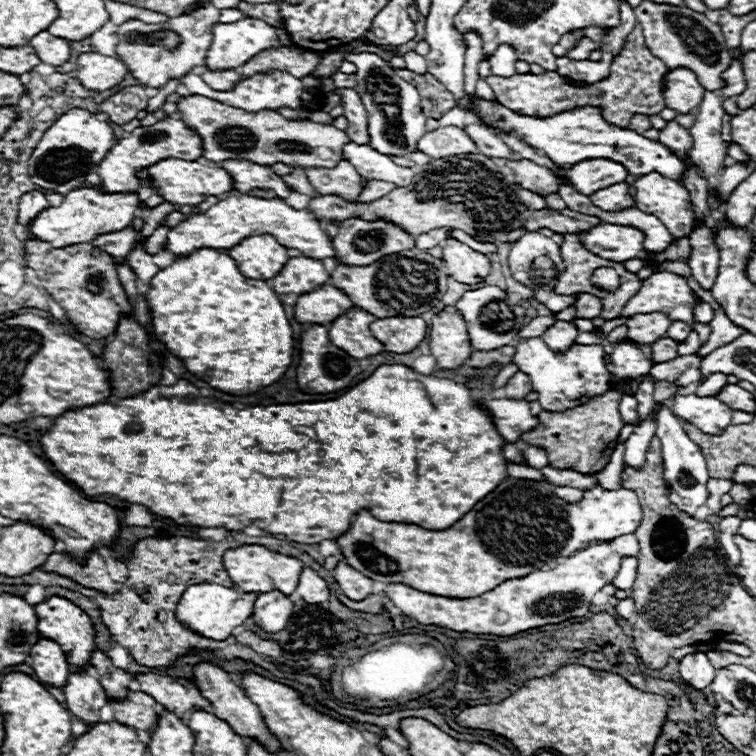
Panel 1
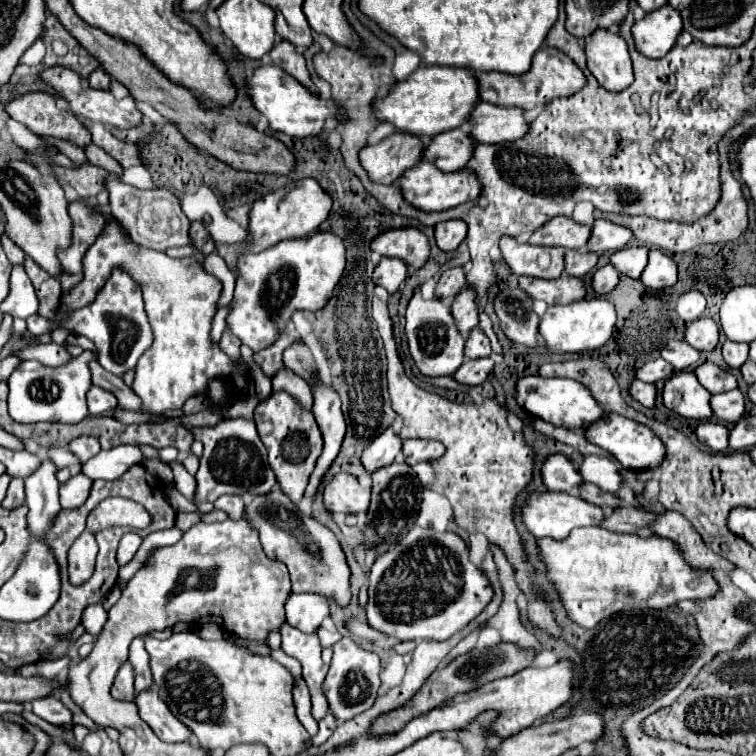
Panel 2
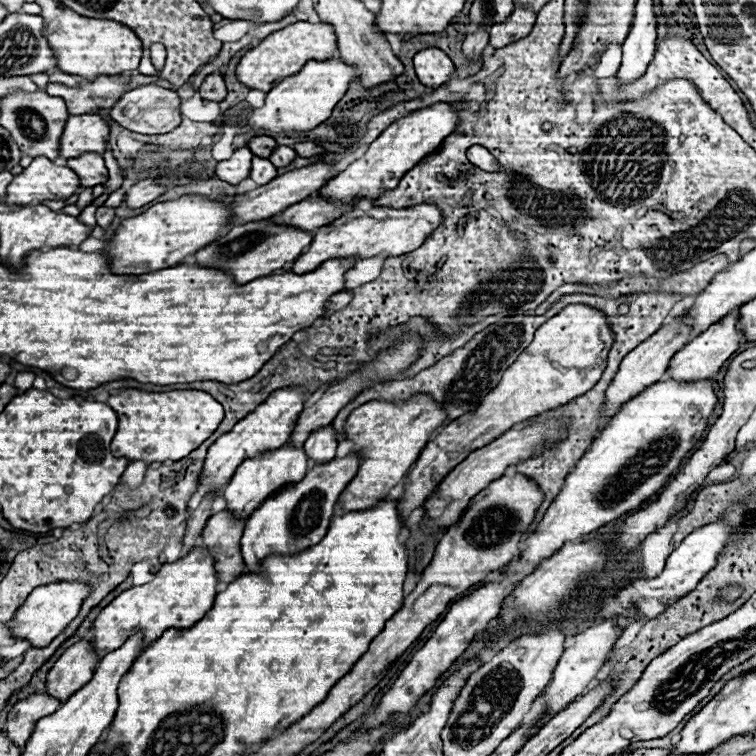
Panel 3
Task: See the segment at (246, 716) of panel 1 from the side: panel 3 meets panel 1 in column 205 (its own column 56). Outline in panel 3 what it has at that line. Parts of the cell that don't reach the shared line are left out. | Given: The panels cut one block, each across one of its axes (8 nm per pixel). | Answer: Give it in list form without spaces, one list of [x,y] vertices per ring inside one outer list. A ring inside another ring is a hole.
[[[84,640],[76,642],[60,656],[60,660],[48,672],[46,692],[52,692],[52,696],[56,696],[58,700],[68,700],[68,696],[72,696],[76,688],[82,688],[82,684],[92,678],[98,662],[100,656],[94,644]]]

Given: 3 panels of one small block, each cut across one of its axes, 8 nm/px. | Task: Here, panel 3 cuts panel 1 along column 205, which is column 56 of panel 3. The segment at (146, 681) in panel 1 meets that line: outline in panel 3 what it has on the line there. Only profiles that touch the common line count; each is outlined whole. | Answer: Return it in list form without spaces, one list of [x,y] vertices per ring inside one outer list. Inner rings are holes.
[[[46,692],[30,694],[28,698],[18,700],[8,712],[8,722],[6,722],[8,738],[18,748],[24,748],[32,730],[36,728],[36,722],[48,716],[48,712],[56,712],[56,708],[60,708],[60,700]]]

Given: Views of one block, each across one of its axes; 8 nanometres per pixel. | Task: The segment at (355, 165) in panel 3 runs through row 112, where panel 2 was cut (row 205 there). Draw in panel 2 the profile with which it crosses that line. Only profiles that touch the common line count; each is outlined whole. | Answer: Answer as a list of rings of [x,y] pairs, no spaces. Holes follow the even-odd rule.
[[[420,162],[400,176],[400,190],[410,206],[422,212],[442,212],[476,198],[476,194],[480,194],[480,182],[476,182],[476,176],[468,174],[468,170],[444,174],[436,170],[436,166],[428,166],[428,162]]]

